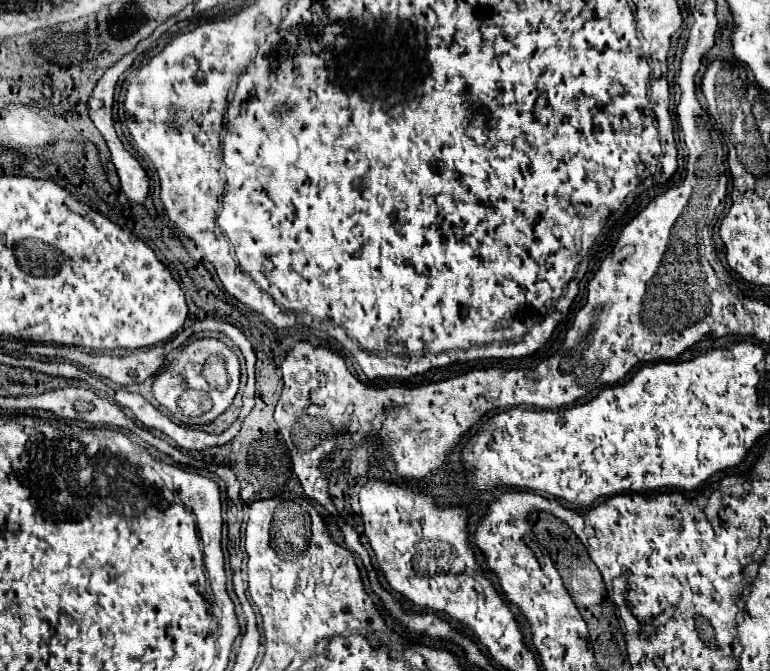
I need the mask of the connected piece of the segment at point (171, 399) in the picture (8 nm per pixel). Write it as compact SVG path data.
M198 338L184 346L156 376L154 398L186 426L202 426L218 418L234 400L240 382L238 356L216 338Z

